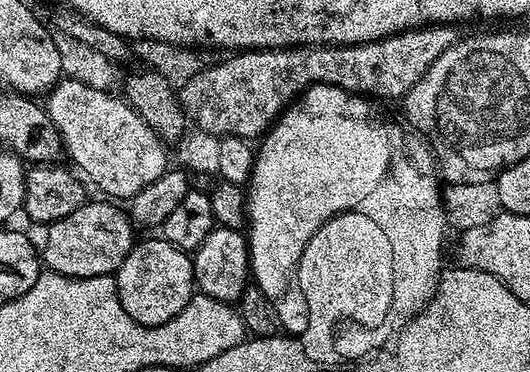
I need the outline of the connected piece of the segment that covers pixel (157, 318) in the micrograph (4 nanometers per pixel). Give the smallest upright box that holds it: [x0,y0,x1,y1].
[115,238,195,326]

